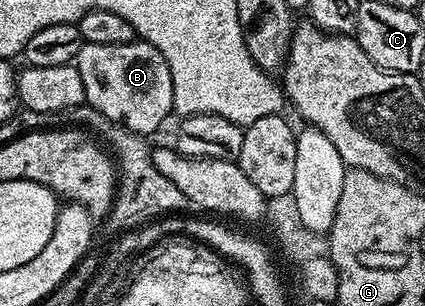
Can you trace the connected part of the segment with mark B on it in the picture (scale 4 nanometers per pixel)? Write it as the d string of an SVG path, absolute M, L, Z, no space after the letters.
M143 41L126 45L85 43L74 62L82 73L85 100L98 113L106 113L110 121L148 137L173 114L170 69L154 45Z

